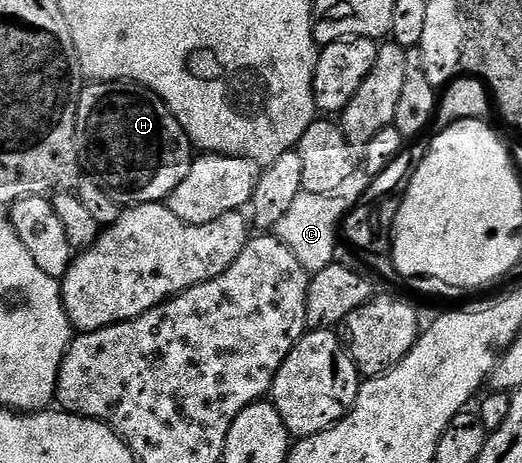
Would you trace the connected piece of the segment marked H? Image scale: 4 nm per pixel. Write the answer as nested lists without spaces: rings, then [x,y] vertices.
[[[96,81],[83,88],[76,111],[76,151],[81,172],[120,207],[162,203],[188,176],[196,150],[184,127],[155,93],[125,81]]]

